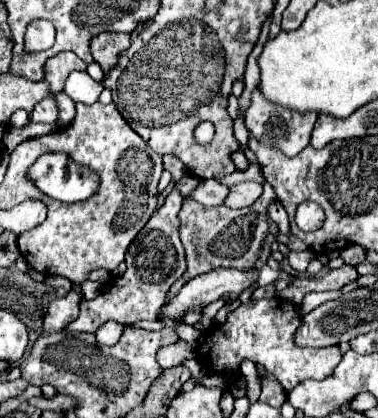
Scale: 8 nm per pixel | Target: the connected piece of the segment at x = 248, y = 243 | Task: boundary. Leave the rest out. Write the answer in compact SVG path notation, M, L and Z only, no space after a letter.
M263 183L263 195L255 205L249 205L245 209L229 209L225 205L219 207L203 207L201 203L195 203L191 199L185 199L183 209L179 213L181 219L181 243L185 247L187 255L187 271L183 277L179 277L169 293L177 295L179 289L193 277L207 273L217 267L233 267L241 271L255 269L255 263L259 259L261 245L267 237L267 207L277 199L271 185Z

